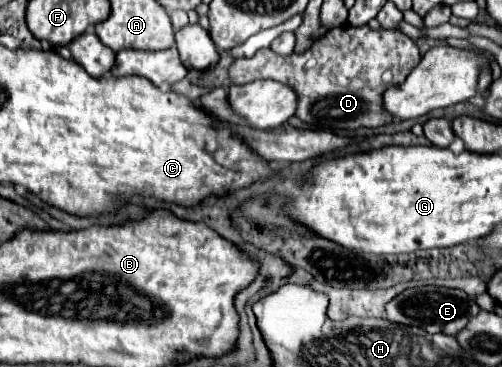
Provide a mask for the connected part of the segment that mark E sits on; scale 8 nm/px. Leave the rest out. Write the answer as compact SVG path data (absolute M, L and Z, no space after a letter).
M444 287L406 289L386 305L386 315L392 323L414 325L426 329L428 333L446 333L446 335L460 333L468 325L470 317L476 317L478 313L480 307L476 305L476 299L472 295L460 289L444 289Z

